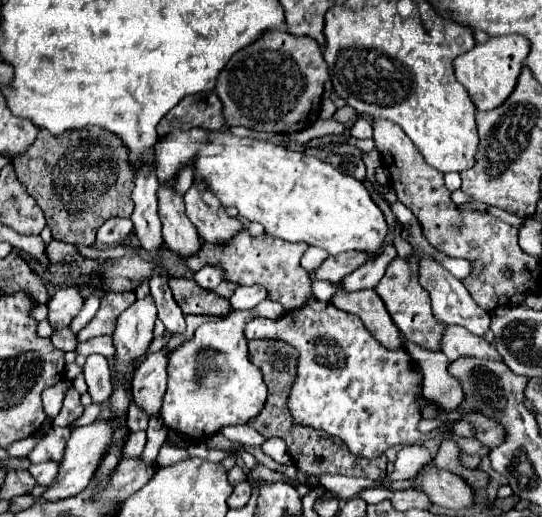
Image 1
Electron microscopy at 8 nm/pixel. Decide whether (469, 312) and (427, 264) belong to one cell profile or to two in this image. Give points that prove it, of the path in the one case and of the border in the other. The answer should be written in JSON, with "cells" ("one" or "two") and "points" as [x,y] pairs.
{"cells":"one","points":[[467,304],[450,279]]}

